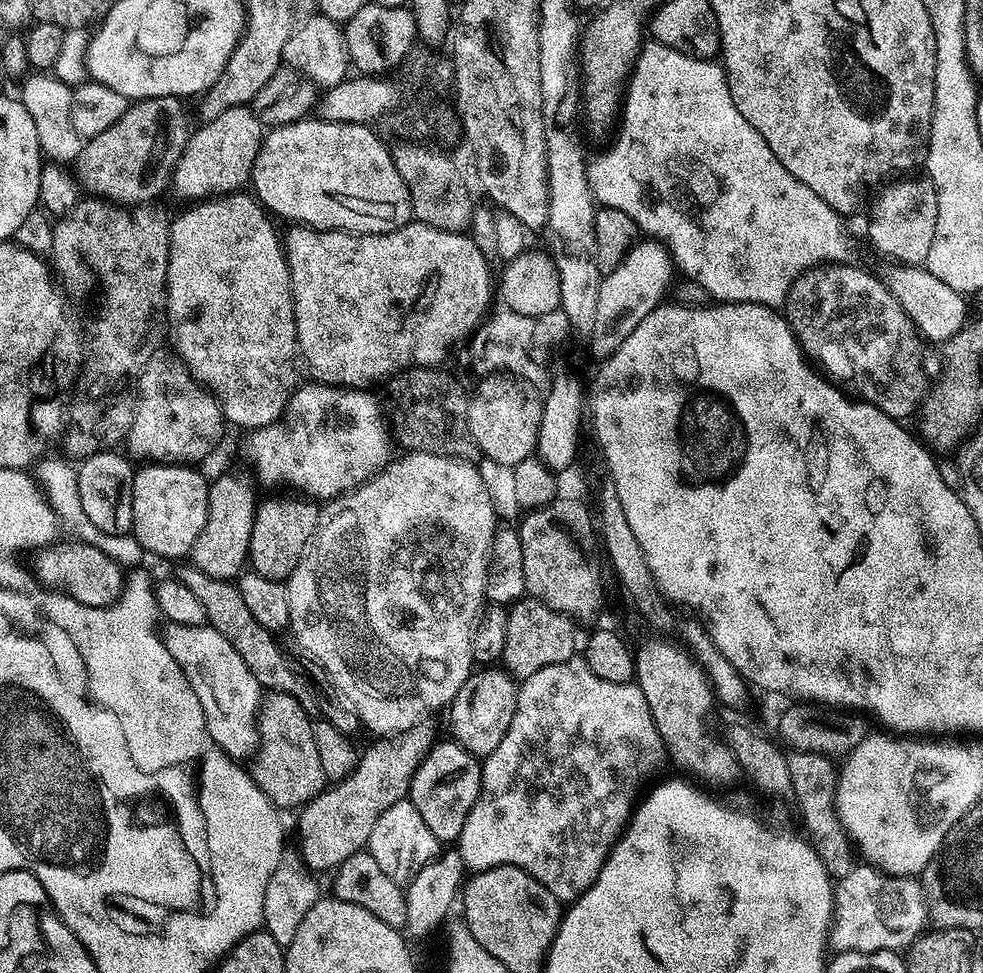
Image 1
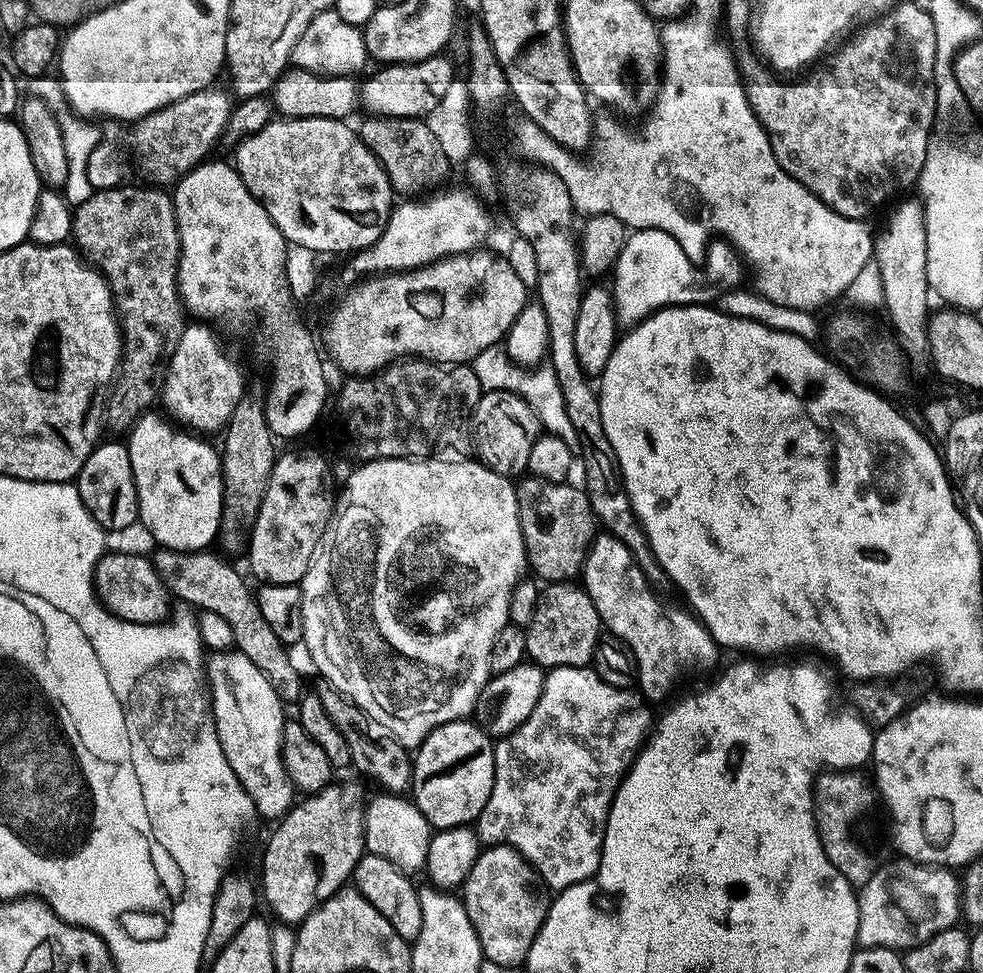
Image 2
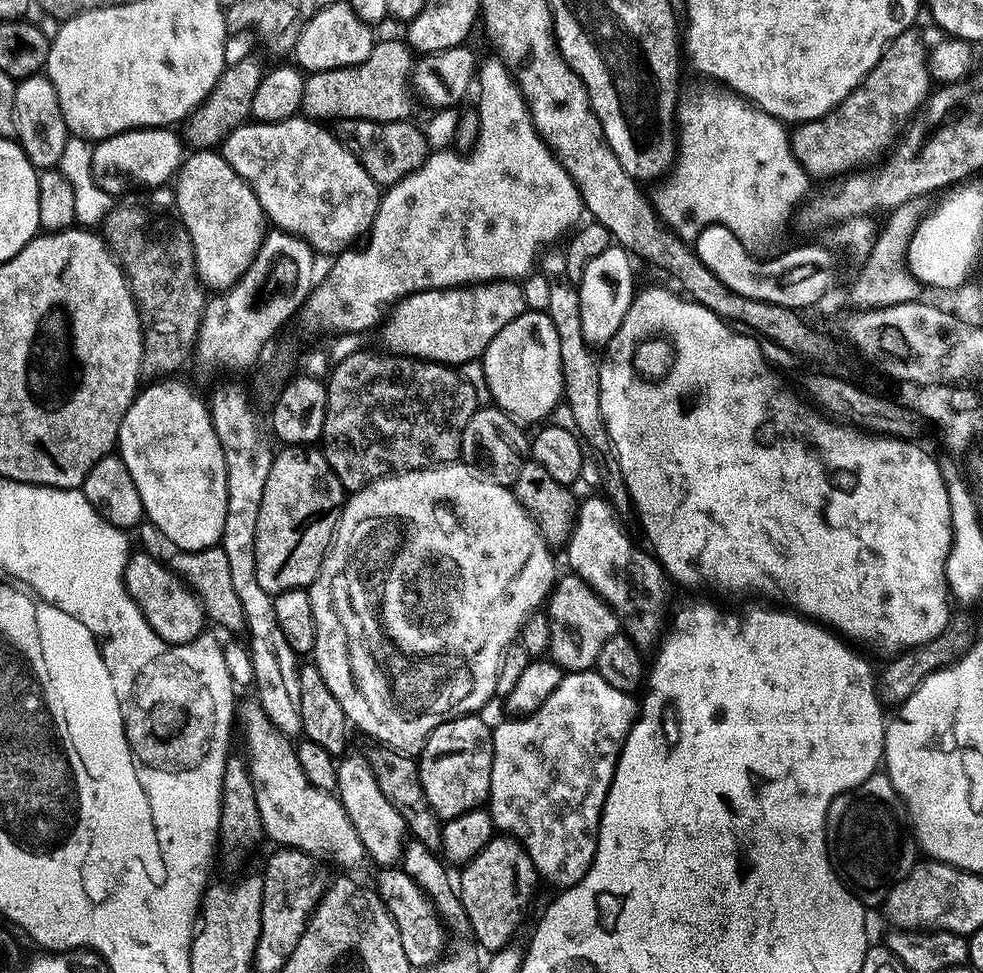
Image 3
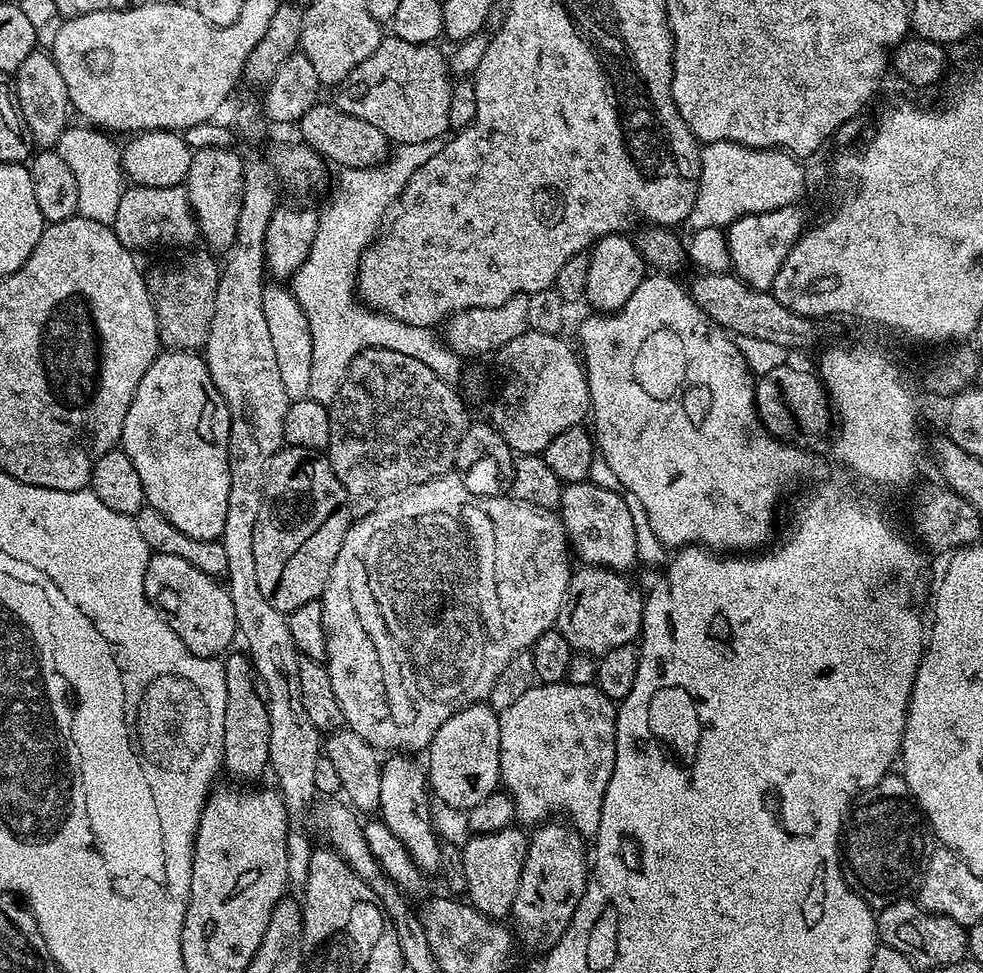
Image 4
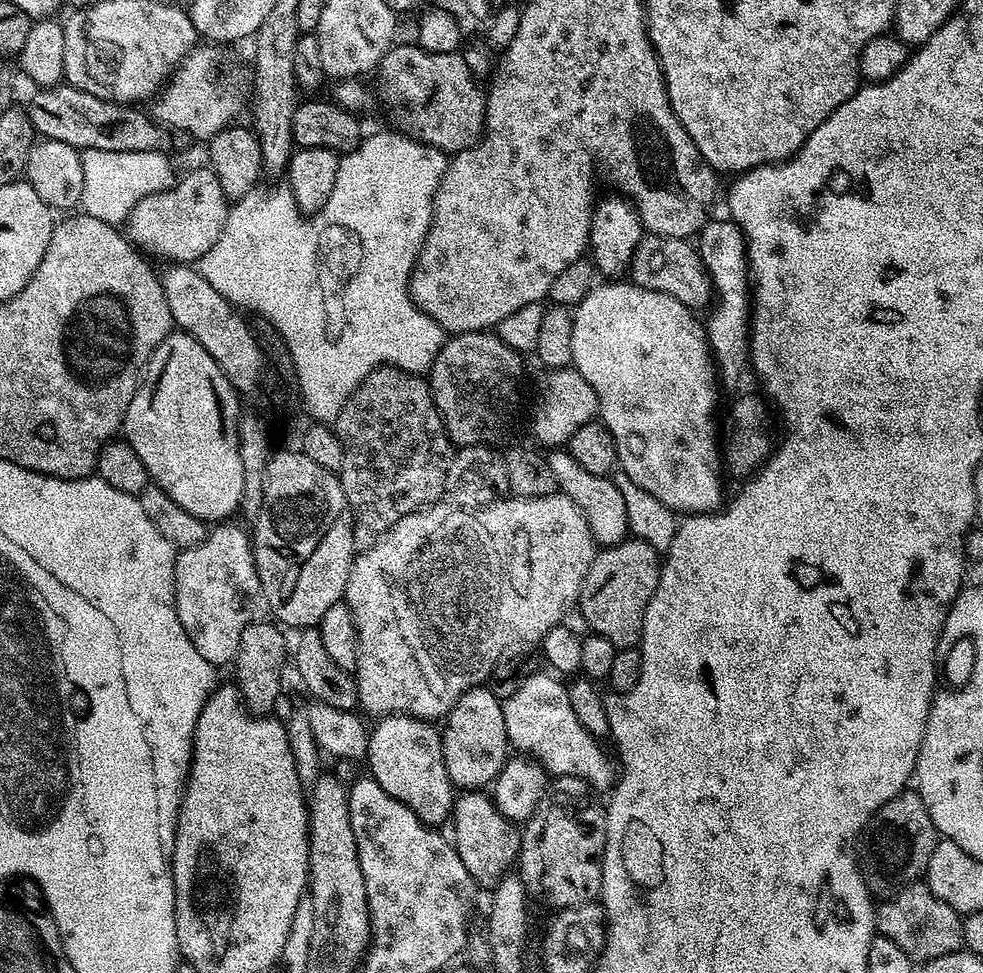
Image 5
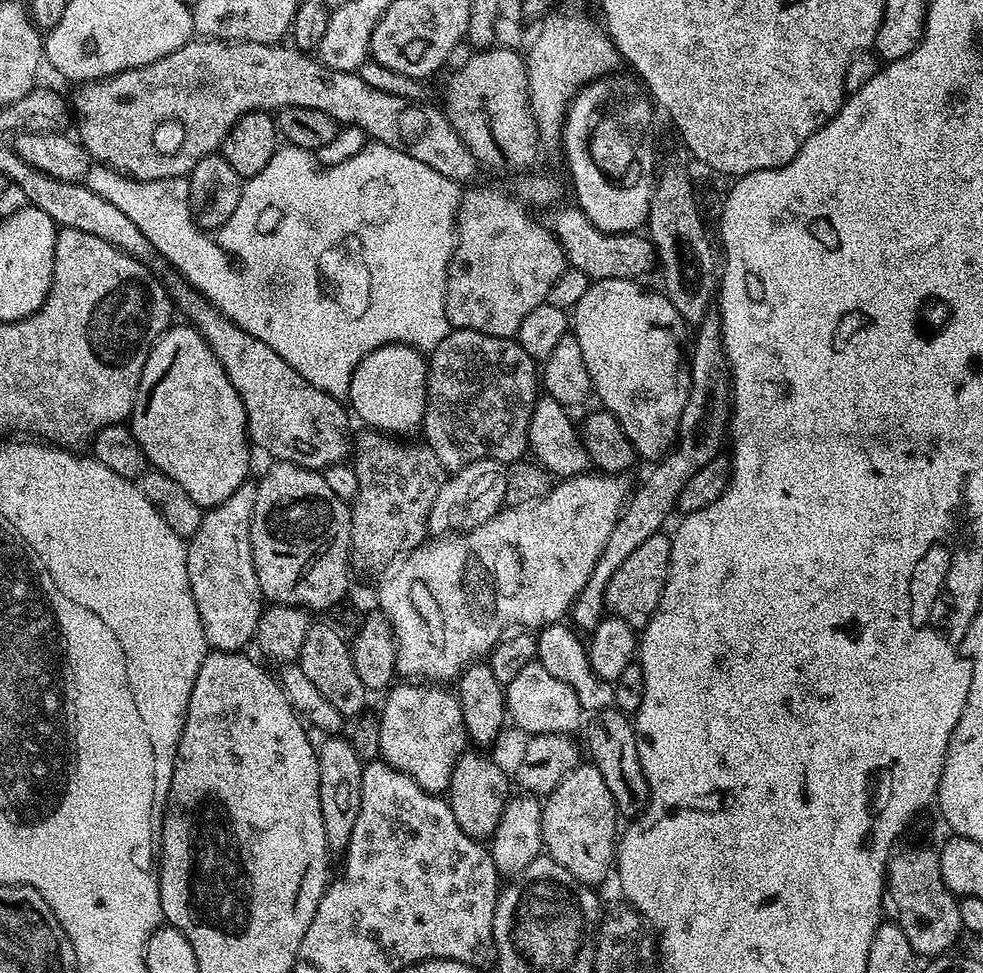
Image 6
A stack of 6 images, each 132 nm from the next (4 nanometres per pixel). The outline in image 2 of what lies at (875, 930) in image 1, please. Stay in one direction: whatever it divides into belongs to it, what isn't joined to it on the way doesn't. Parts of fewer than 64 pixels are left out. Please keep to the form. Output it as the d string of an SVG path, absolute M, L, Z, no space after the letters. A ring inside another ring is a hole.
M896 858L893 864L881 864L858 892L859 947L907 950L934 938L942 930L957 927L962 912L961 881L948 872L951 871L944 866L917 864L903 858Z

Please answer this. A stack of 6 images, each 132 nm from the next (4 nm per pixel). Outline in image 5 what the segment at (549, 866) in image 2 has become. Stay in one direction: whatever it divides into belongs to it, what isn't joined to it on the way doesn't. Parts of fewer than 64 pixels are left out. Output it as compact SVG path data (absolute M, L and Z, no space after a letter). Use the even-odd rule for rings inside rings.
M531 674L520 681L520 688L514 691L514 694L503 701L504 717L506 718L506 734L508 743L517 753L527 754L531 759L536 760L544 767L544 771L557 776L577 776L579 780L584 781L589 789L607 793L613 787L617 779L618 772L608 761L606 753L600 749L601 741L597 737L591 736L578 722L578 714L574 714L574 706L570 706L568 689L562 683L555 680L555 675L538 676Z

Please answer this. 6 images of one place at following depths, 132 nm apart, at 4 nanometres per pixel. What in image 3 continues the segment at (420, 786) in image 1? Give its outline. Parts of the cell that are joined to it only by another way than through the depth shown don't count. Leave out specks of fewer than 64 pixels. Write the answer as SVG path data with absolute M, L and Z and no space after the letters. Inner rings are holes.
M469 714L442 722L442 726L430 734L419 754L422 790L426 794L426 802L430 802L441 821L472 812L488 799L492 769L492 728L482 717L480 714Z

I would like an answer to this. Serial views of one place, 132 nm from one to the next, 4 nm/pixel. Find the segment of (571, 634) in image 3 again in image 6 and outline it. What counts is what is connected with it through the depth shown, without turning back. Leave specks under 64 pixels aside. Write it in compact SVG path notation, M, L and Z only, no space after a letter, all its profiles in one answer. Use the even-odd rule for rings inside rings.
M663 531L654 533L618 570L614 570L614 578L606 586L604 595L604 607L611 615L622 618L632 628L643 630L650 622L654 610L658 610L658 602L662 598L662 590L666 586L668 572L672 568L670 562L670 550L672 549L672 537Z

